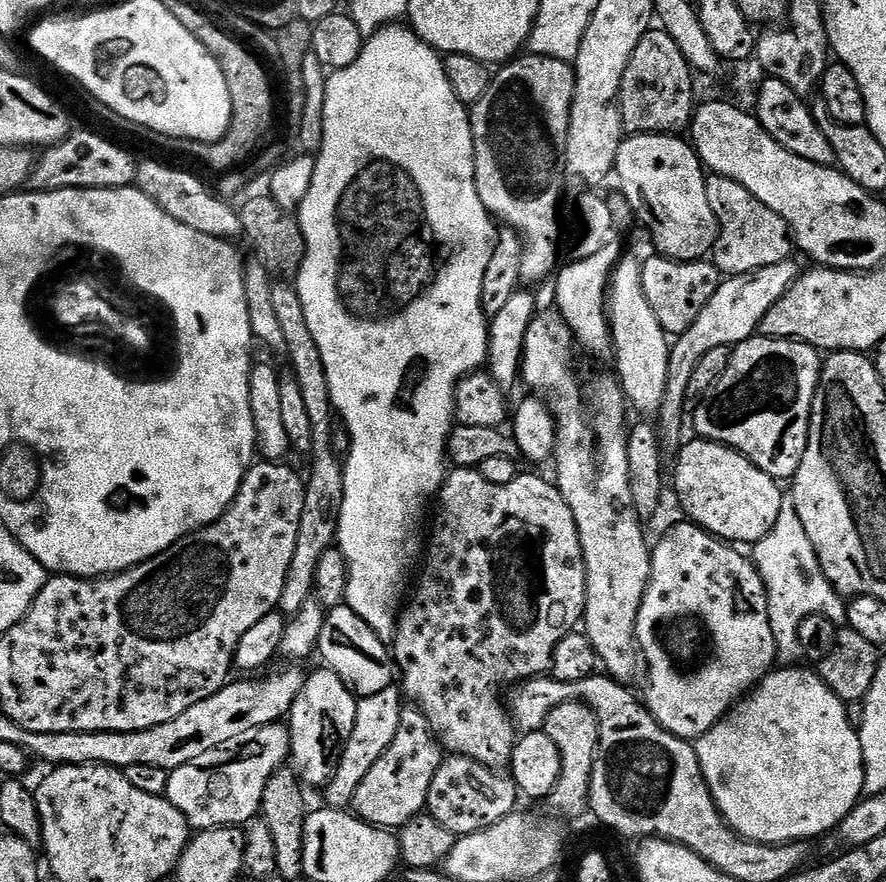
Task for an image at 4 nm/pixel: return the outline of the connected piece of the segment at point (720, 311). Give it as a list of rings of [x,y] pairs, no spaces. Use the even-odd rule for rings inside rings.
[[[789,258],[781,264],[762,266],[762,270],[721,279],[718,290],[714,290],[710,302],[702,306],[698,318],[694,318],[692,325],[681,336],[675,337],[668,353],[666,394],[662,398],[662,406],[658,413],[660,447],[665,453],[675,453],[681,443],[680,431],[686,428],[686,386],[690,384],[690,374],[694,374],[694,366],[698,366],[698,358],[702,358],[702,354],[710,350],[731,349],[757,335],[760,322],[770,310],[770,306],[774,306],[774,302],[778,302],[778,298],[782,298],[782,294],[796,277],[801,275],[802,268],[794,261],[795,259]]]

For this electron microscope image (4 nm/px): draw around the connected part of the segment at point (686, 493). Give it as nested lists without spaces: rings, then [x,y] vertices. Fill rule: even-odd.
[[[692,438],[686,444],[675,457],[676,496],[688,515],[685,517],[736,546],[751,546],[766,538],[774,530],[774,522],[778,522],[778,514],[786,503],[785,493],[784,496],[780,493],[781,485],[776,479],[725,444],[699,438]]]

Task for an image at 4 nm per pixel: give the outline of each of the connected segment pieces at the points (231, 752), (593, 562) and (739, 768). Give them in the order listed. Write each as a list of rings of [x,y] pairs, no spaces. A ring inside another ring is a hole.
[[[277,722],[246,730],[246,734],[230,738],[227,746],[215,748],[207,757],[208,768],[197,762],[171,769],[166,799],[196,830],[247,825],[261,815],[260,803],[266,782],[270,782],[273,774],[289,763],[291,751],[292,739],[287,723]],[[236,747],[240,747],[237,752],[234,750]]]
[[[555,310],[537,311],[536,317],[530,322],[530,330],[526,330],[526,338],[524,339],[524,359],[520,361],[520,370],[522,380],[533,388],[535,395],[548,405],[552,416],[556,420],[556,450],[554,453],[554,461],[556,460],[556,476],[554,475],[554,483],[559,488],[562,498],[566,498],[566,502],[570,506],[570,510],[574,514],[574,522],[578,526],[578,536],[580,545],[582,546],[582,554],[584,555],[584,565],[586,566],[586,602],[584,603],[584,619],[582,621],[582,631],[588,640],[594,646],[596,651],[596,659],[602,665],[603,671],[612,679],[621,682],[628,682],[632,675],[638,672],[638,649],[636,647],[636,612],[642,606],[642,598],[646,594],[646,586],[650,578],[650,570],[652,569],[652,554],[650,544],[644,541],[644,528],[639,516],[636,515],[636,503],[630,494],[630,472],[628,462],[628,434],[630,431],[630,419],[624,413],[626,409],[626,401],[624,399],[624,391],[620,388],[619,379],[615,375],[596,376],[588,385],[585,386],[584,392],[580,390],[580,384],[576,381],[576,372],[572,369],[572,363],[576,360],[577,349],[574,347],[574,337],[570,329],[566,326],[566,322],[560,317],[560,313]]]
[[[780,666],[769,672],[747,695],[737,700],[707,734],[699,737],[695,741],[694,747],[704,781],[708,784],[708,793],[714,798],[714,802],[724,819],[727,820],[729,828],[733,828],[745,840],[753,840],[759,844],[790,844],[811,841],[811,836],[820,836],[823,832],[828,831],[831,833],[864,796],[864,759],[860,746],[860,733],[847,721],[845,701],[839,700],[833,692],[829,691],[815,671],[803,672],[800,666]]]

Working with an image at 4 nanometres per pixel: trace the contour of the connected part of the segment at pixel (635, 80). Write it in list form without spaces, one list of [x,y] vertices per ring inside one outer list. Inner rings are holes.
[[[650,30],[630,54],[630,66],[620,87],[620,117],[628,134],[680,134],[691,125],[693,69],[688,67],[678,42],[662,30]]]

